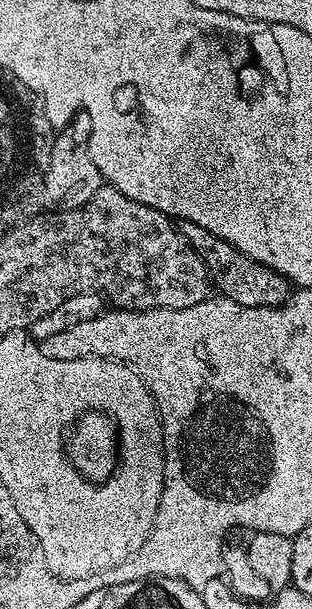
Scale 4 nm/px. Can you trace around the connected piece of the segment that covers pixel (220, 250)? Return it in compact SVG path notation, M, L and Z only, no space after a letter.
M179 220L176 227L178 233L188 242L188 246L196 250L200 262L204 262L210 275L211 285L232 302L240 302L240 306L275 308L277 304L283 304L291 295L292 285L289 280L276 274L276 270L240 254L240 250L224 242L224 238L216 238L212 230L204 230L204 226L196 226L196 222L191 220Z

